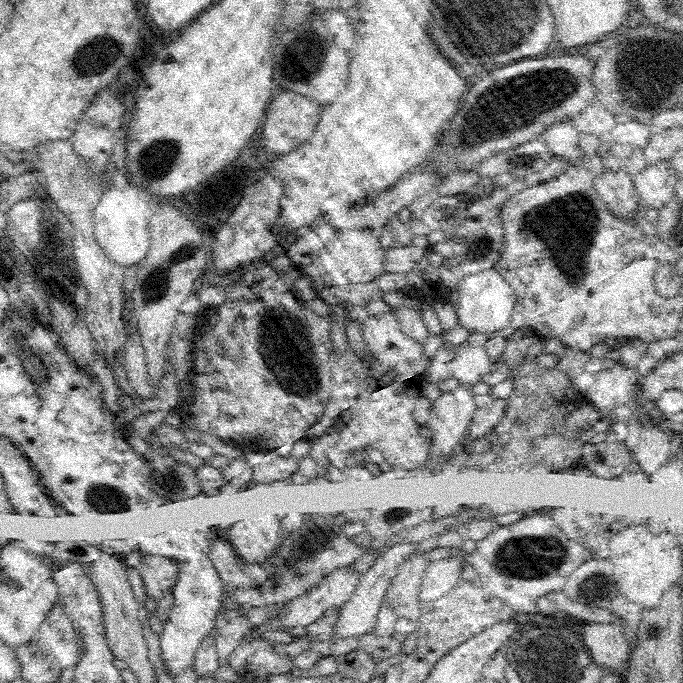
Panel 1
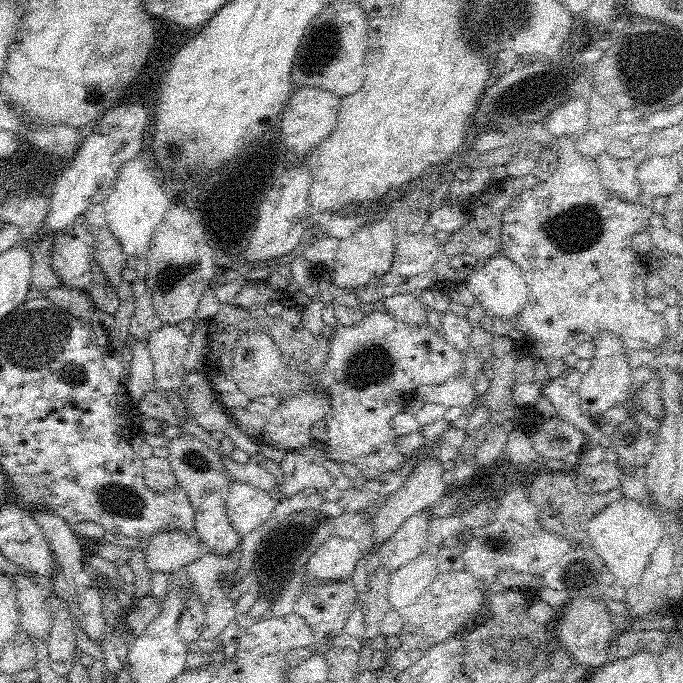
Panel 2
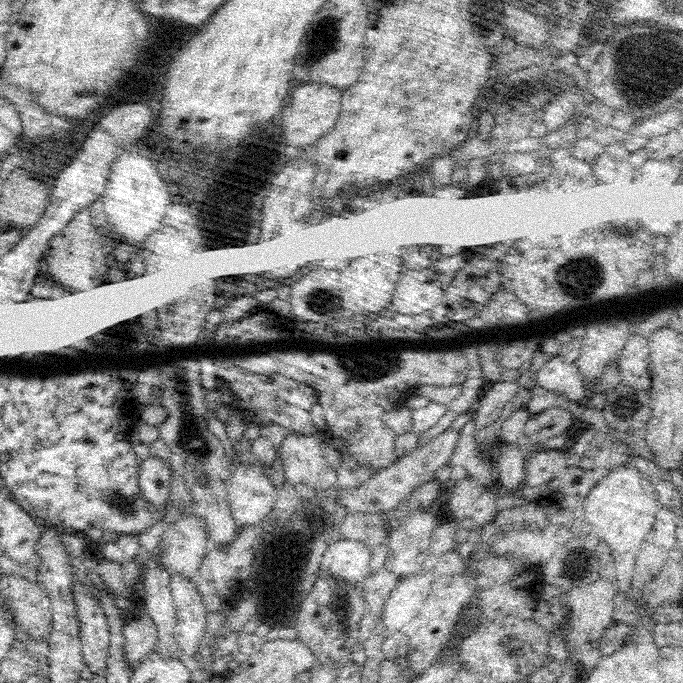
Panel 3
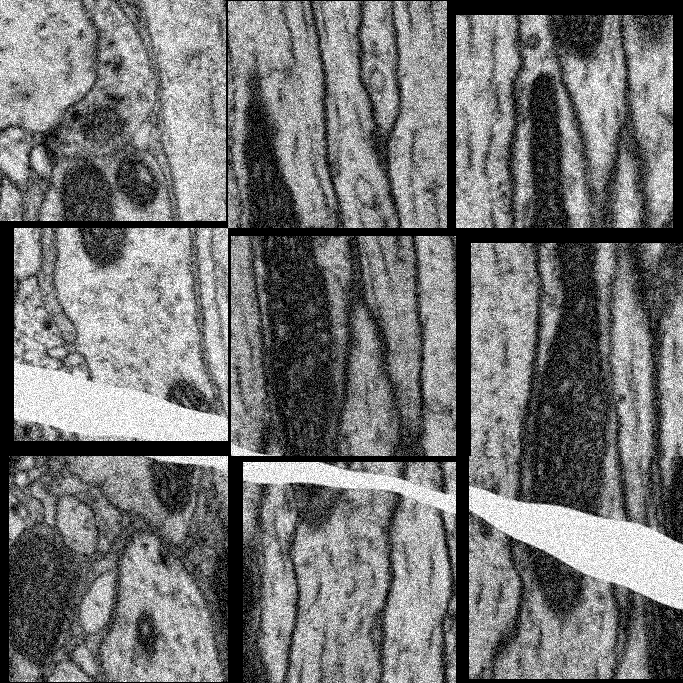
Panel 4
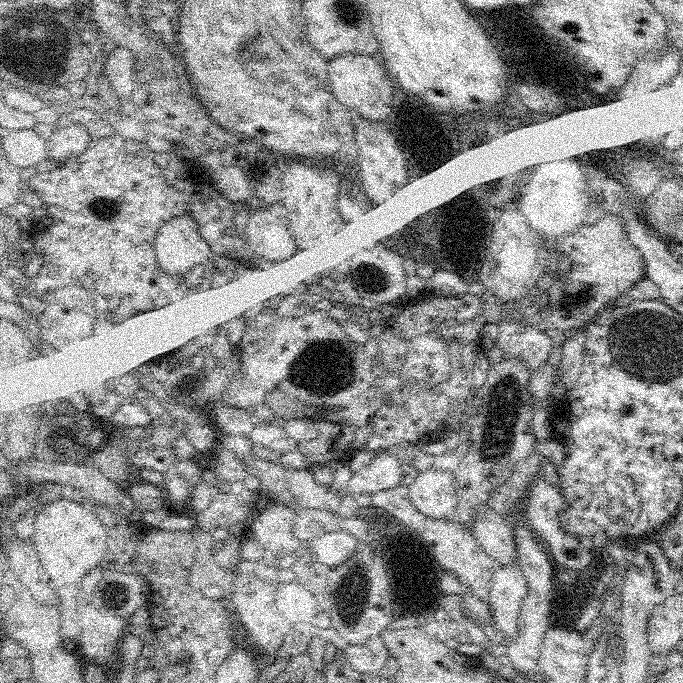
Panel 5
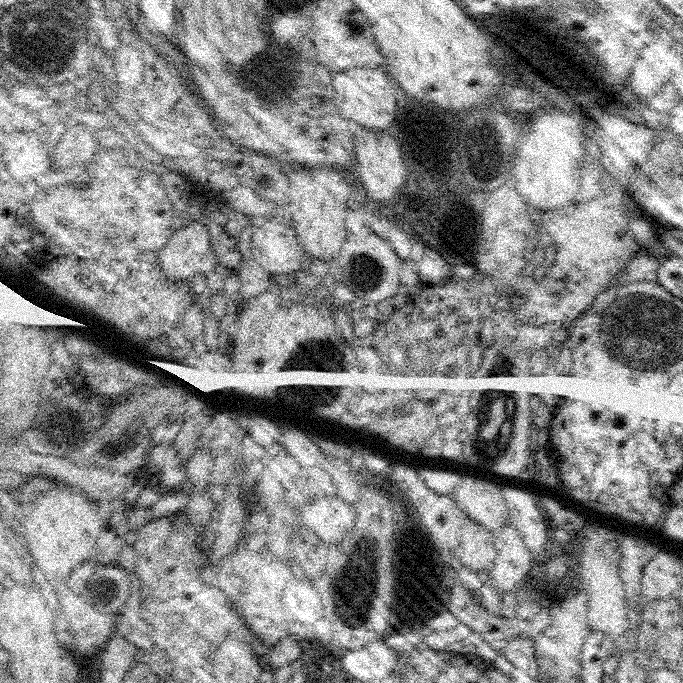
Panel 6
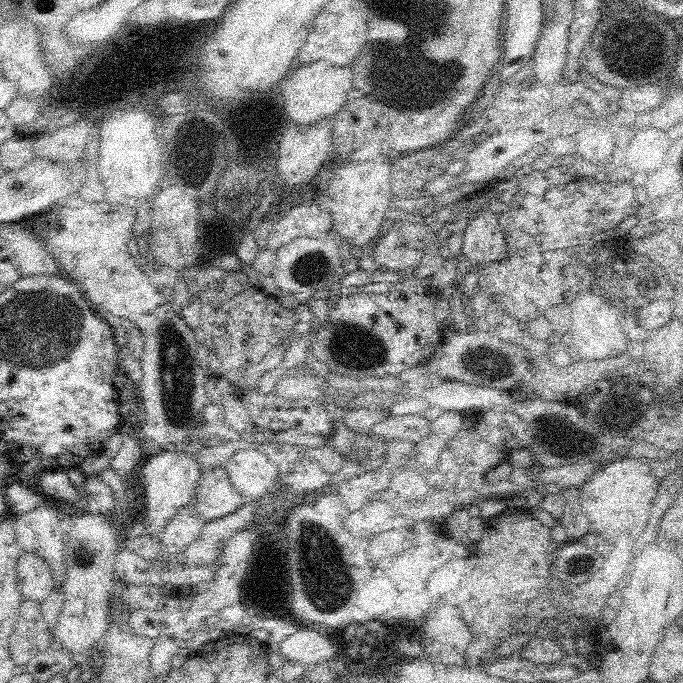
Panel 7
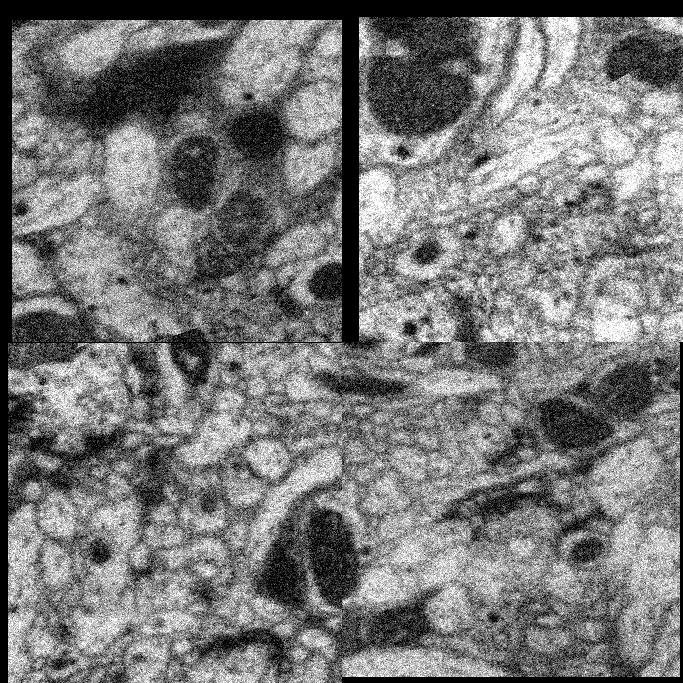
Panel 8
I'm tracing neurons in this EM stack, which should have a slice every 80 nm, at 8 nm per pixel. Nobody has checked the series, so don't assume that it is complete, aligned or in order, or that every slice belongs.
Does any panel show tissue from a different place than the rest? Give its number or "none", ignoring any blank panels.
4

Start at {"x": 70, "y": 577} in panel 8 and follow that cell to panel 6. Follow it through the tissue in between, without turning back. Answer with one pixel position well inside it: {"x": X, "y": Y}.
{"x": 661, "y": 578}

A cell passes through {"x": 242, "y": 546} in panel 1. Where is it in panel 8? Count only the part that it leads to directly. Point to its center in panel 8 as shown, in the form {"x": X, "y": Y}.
{"x": 269, "y": 459}

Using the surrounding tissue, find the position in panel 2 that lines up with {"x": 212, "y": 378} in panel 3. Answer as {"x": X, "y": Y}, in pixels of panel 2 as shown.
{"x": 214, "y": 396}

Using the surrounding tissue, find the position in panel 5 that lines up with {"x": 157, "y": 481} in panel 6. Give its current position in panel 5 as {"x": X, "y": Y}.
{"x": 158, "y": 500}

